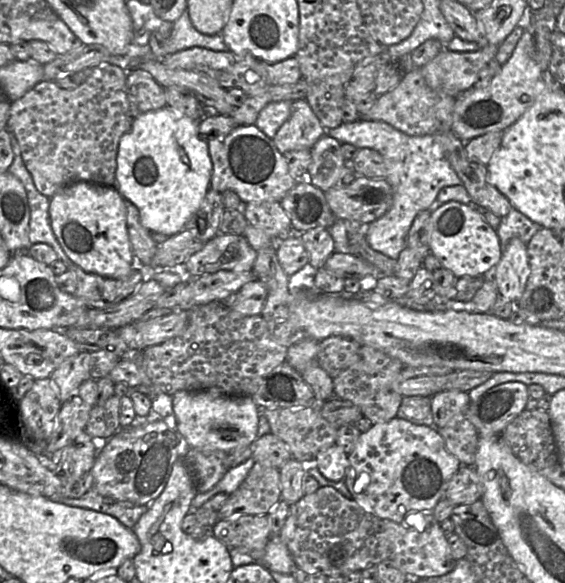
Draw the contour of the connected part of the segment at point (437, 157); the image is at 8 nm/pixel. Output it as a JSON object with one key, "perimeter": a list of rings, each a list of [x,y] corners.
{"perimeter":[[[367,119],[342,123],[326,131],[341,144],[351,144],[358,149],[374,149],[383,156],[385,180],[394,192],[393,204],[382,217],[365,226],[364,234],[373,250],[397,261],[401,251],[407,247],[408,233],[416,216],[434,208],[437,195],[443,188],[462,184],[446,158],[444,136],[441,133],[410,136],[383,121]]]}

